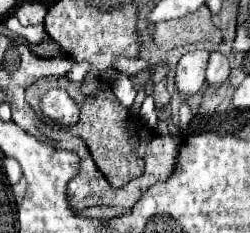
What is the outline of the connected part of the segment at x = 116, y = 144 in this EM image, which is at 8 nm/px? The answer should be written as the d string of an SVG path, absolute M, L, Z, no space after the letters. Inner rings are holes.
M47 76L47 78L41 78L37 80L33 86L27 88L25 92L25 102L37 112L39 110L39 98L45 90L49 88L63 88L77 104L79 104L79 110L81 110L81 118L77 122L77 126L73 128L75 134L79 138L85 140L91 156L93 156L93 162L97 164L97 168L101 170L101 174L107 178L107 182L113 186L113 188L121 188L123 184L127 184L129 180L141 176L143 172L143 158L137 156L137 146L141 142L147 142L153 138L153 132L149 128L137 128L137 130L129 130L127 126L133 122L131 114L127 108L123 108L121 104L117 104L117 98L113 96L113 92L109 88L101 88L99 92L91 94L91 96L85 96L81 92L83 88L83 82L71 82L67 76Z

